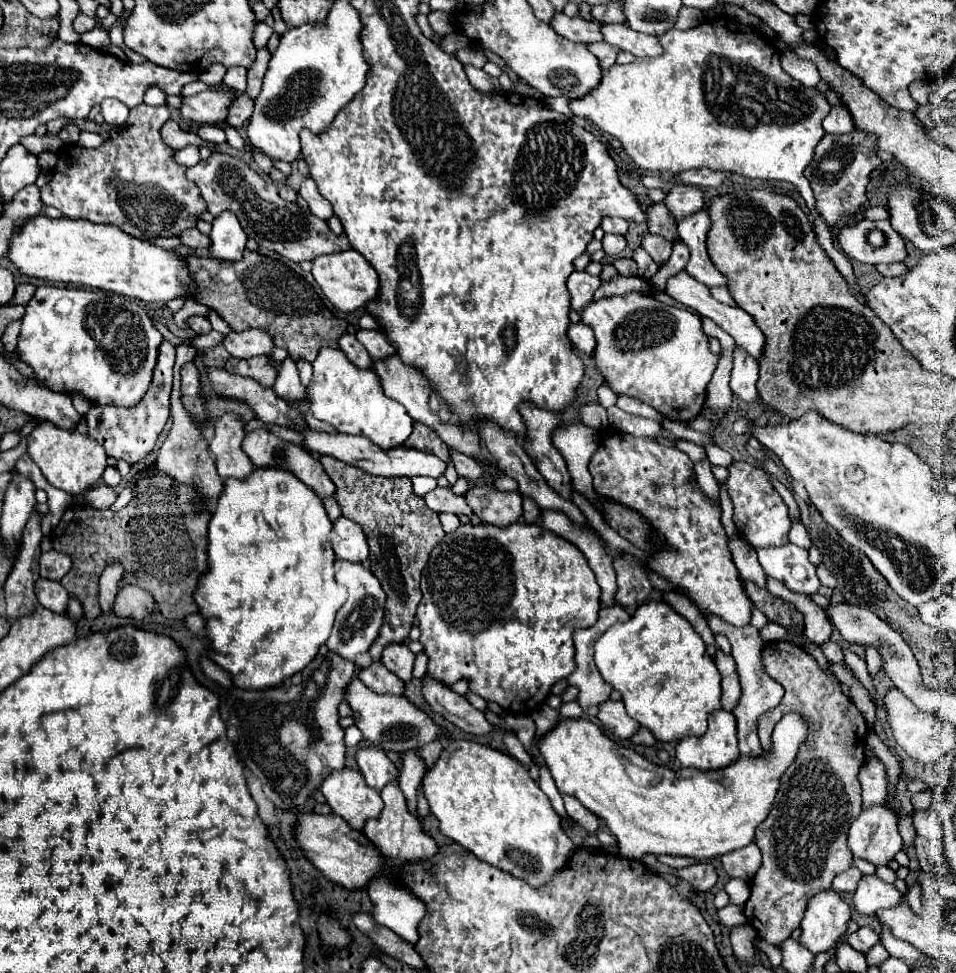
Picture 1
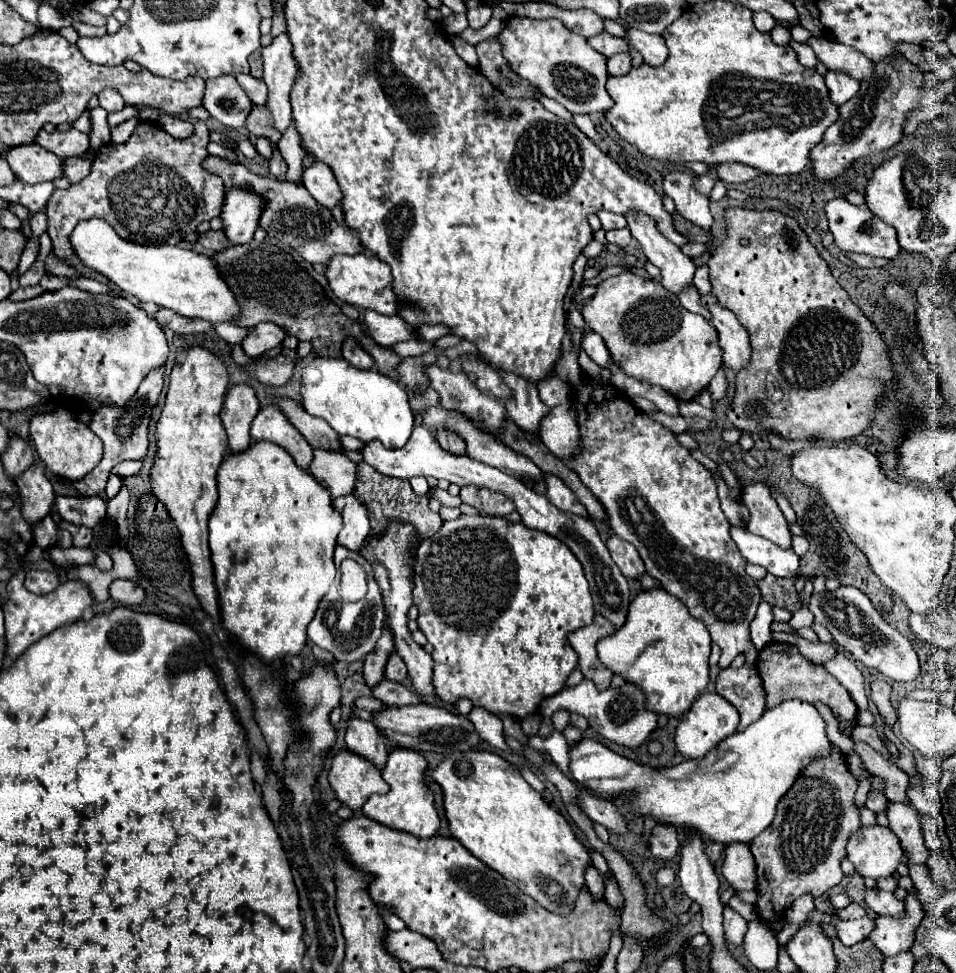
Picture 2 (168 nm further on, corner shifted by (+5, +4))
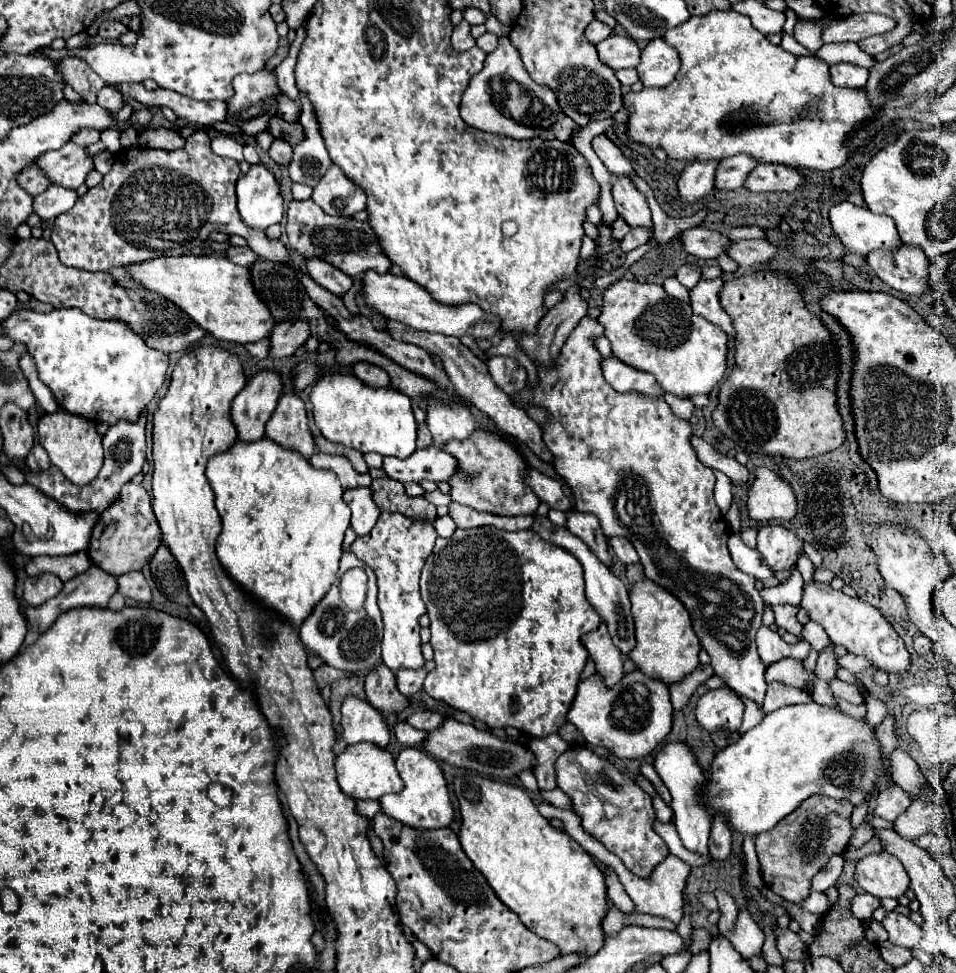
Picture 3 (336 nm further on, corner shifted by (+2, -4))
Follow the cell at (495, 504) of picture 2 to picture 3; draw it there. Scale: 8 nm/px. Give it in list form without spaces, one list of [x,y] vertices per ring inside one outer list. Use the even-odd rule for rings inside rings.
[[[479,428],[467,440],[449,440],[449,444],[443,444],[439,448],[455,456],[459,464],[459,472],[455,472],[451,480],[447,480],[447,484],[451,486],[449,496],[453,498],[453,502],[497,516],[535,514],[541,500],[525,484],[525,474],[529,472],[529,466],[517,444],[513,444],[509,436]]]

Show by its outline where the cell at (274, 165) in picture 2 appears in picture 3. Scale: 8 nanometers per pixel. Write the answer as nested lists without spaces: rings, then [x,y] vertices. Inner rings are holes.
[[[275,138],[271,148],[269,148],[269,156],[277,162],[277,164],[289,164],[291,156],[293,156],[293,148],[291,144],[287,144],[287,140],[283,138]]]

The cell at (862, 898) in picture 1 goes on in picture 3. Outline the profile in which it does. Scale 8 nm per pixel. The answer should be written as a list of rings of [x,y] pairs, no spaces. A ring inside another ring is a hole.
[[[887,912],[885,920],[883,920],[883,926],[889,934],[889,942],[893,942],[897,946],[913,950],[921,942],[921,928],[903,914]]]

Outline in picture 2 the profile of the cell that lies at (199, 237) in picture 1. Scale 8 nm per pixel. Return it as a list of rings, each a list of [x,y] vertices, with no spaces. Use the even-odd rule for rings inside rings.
[[[214,230],[204,232],[204,234],[198,234],[198,242],[200,242],[204,248],[214,250],[214,252],[220,252],[220,250],[224,250],[224,248],[230,246],[228,240],[226,240],[226,236],[224,236],[222,232],[214,232]]]

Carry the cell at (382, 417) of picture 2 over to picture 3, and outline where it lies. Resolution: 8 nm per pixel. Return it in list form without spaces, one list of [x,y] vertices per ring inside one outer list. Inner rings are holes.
[[[325,374],[311,392],[311,414],[321,430],[321,434],[337,444],[343,444],[347,448],[355,448],[363,454],[367,452],[379,452],[381,456],[397,456],[407,458],[415,452],[415,440],[417,440],[417,422],[413,418],[411,410],[411,398],[403,396],[395,388],[371,388],[363,384],[353,374]]]

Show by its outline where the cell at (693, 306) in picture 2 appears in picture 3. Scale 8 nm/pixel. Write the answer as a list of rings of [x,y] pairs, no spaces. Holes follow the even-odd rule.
[[[685,264],[677,270],[677,280],[691,290],[701,280],[701,268],[697,264]]]

